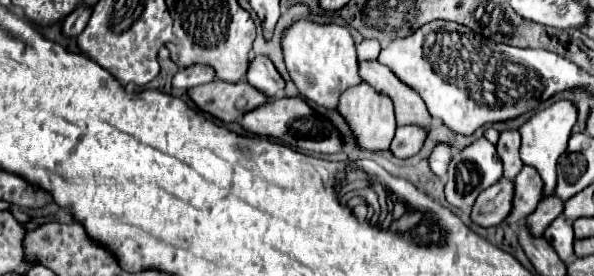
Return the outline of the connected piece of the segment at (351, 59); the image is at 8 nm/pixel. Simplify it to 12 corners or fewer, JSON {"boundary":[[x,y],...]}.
{"boundary":[[297,20],[281,34],[301,96],[337,108],[359,84],[345,26]]}

